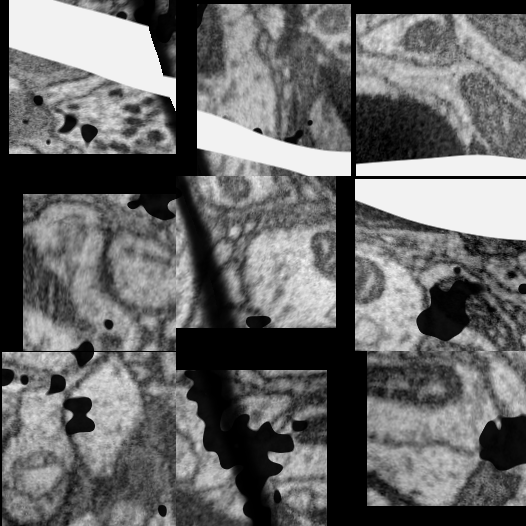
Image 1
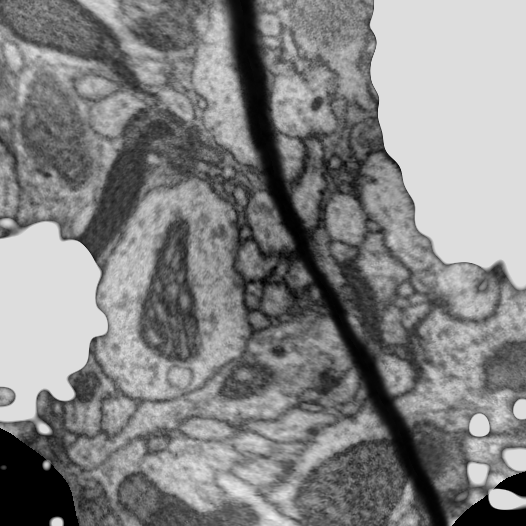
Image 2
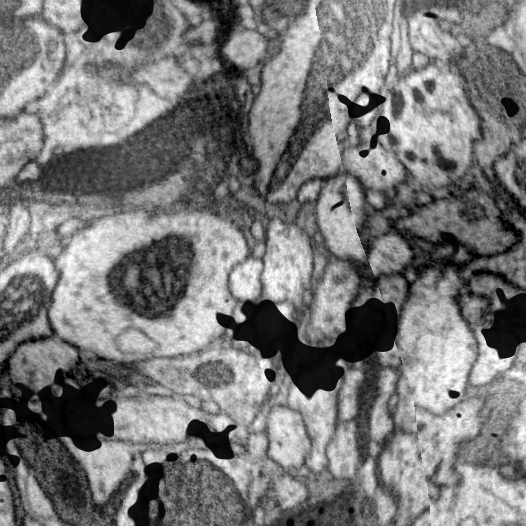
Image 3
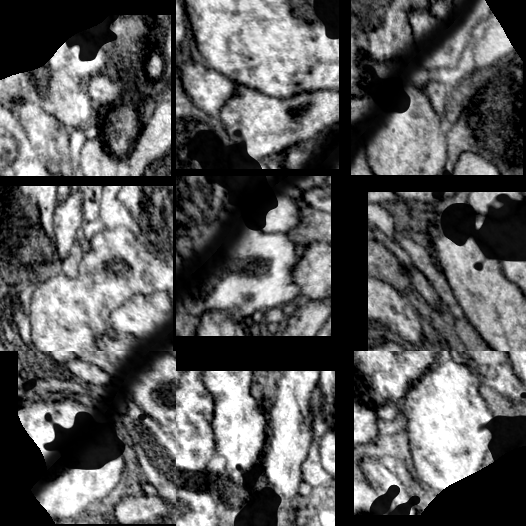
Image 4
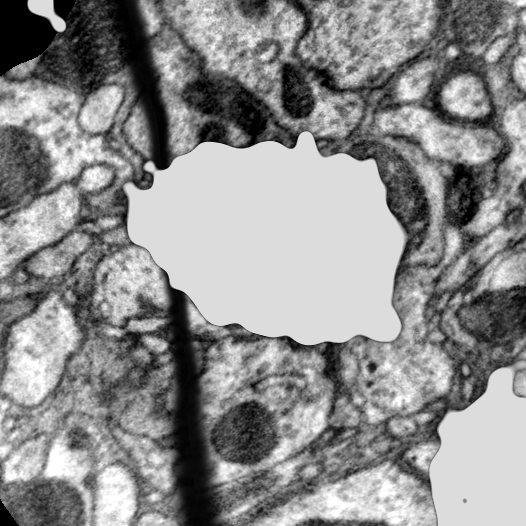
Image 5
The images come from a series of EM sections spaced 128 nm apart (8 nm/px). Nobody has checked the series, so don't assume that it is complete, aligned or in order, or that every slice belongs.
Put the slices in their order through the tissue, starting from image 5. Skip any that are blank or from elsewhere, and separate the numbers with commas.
5, 4, 2, 3, 1

